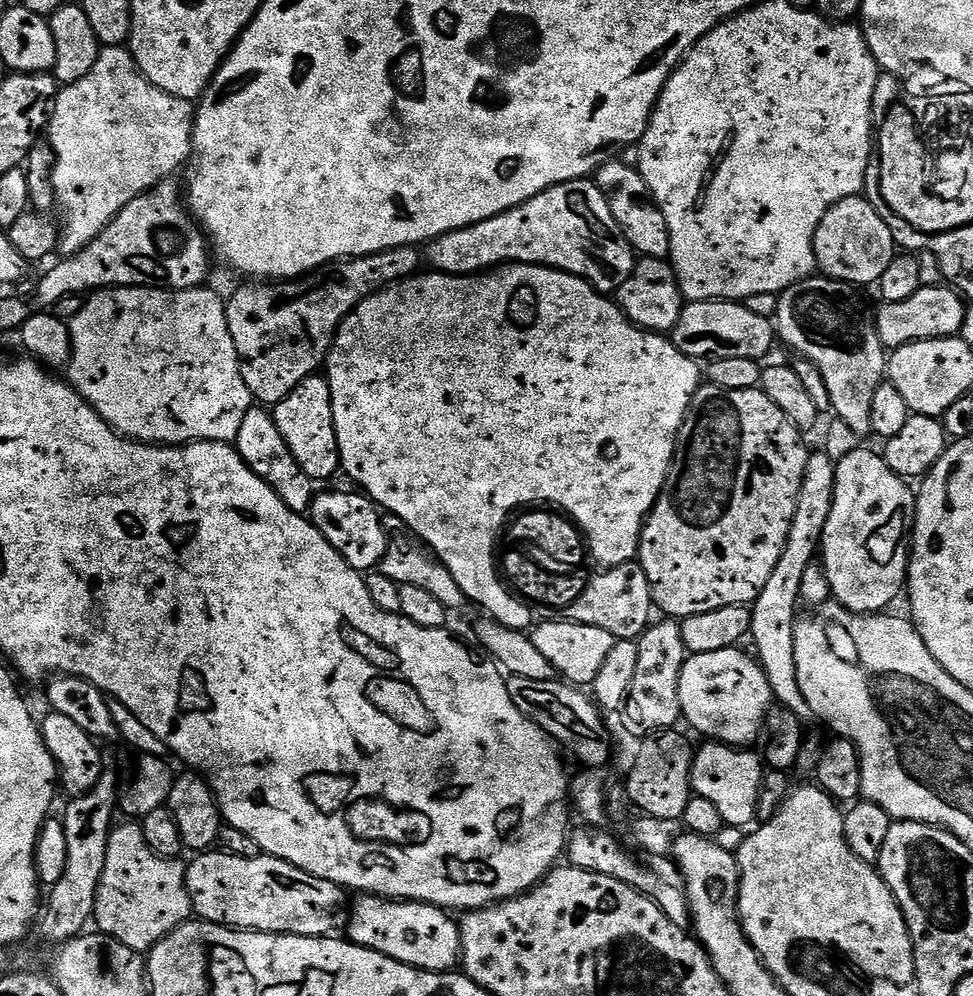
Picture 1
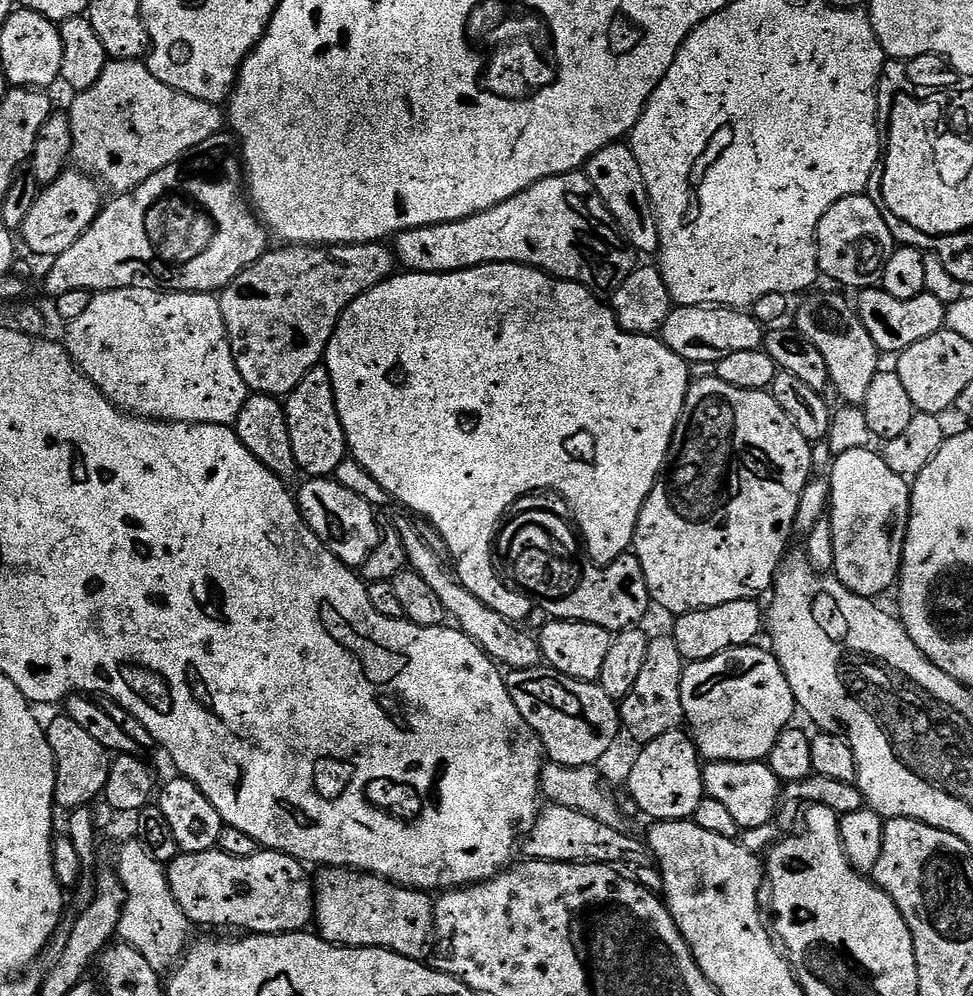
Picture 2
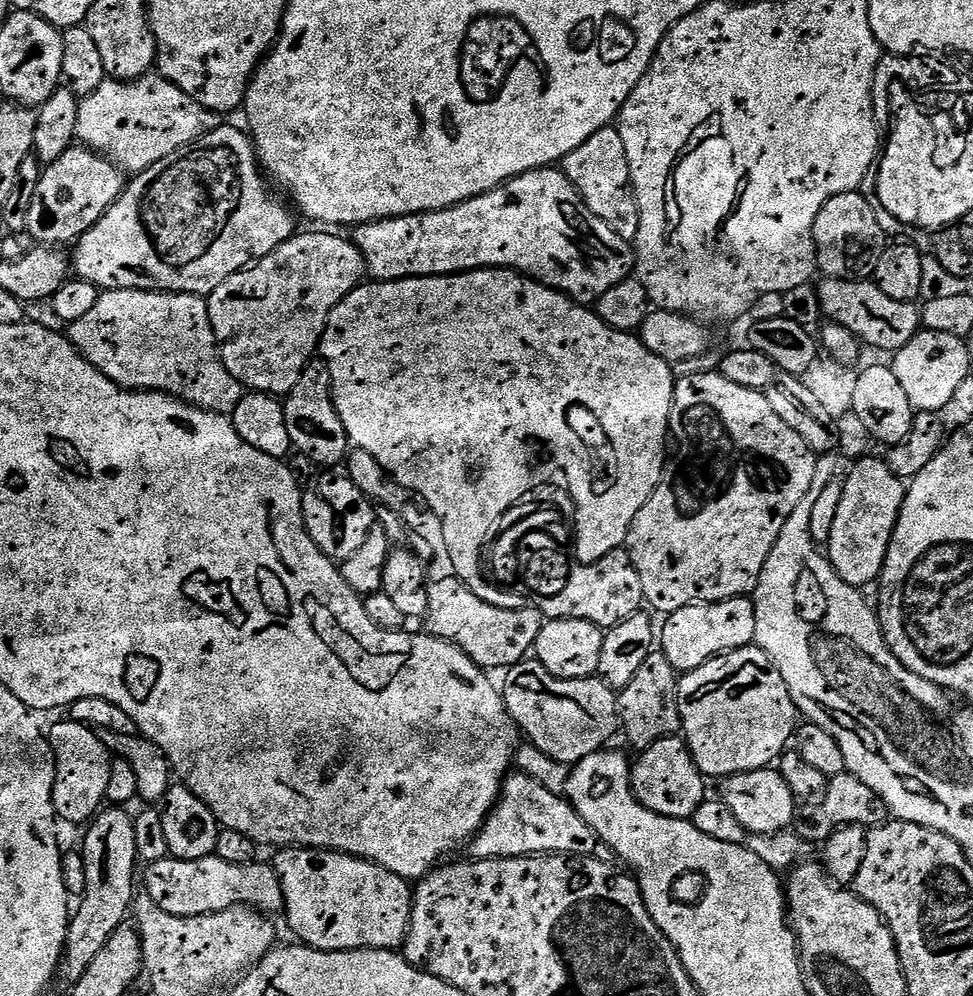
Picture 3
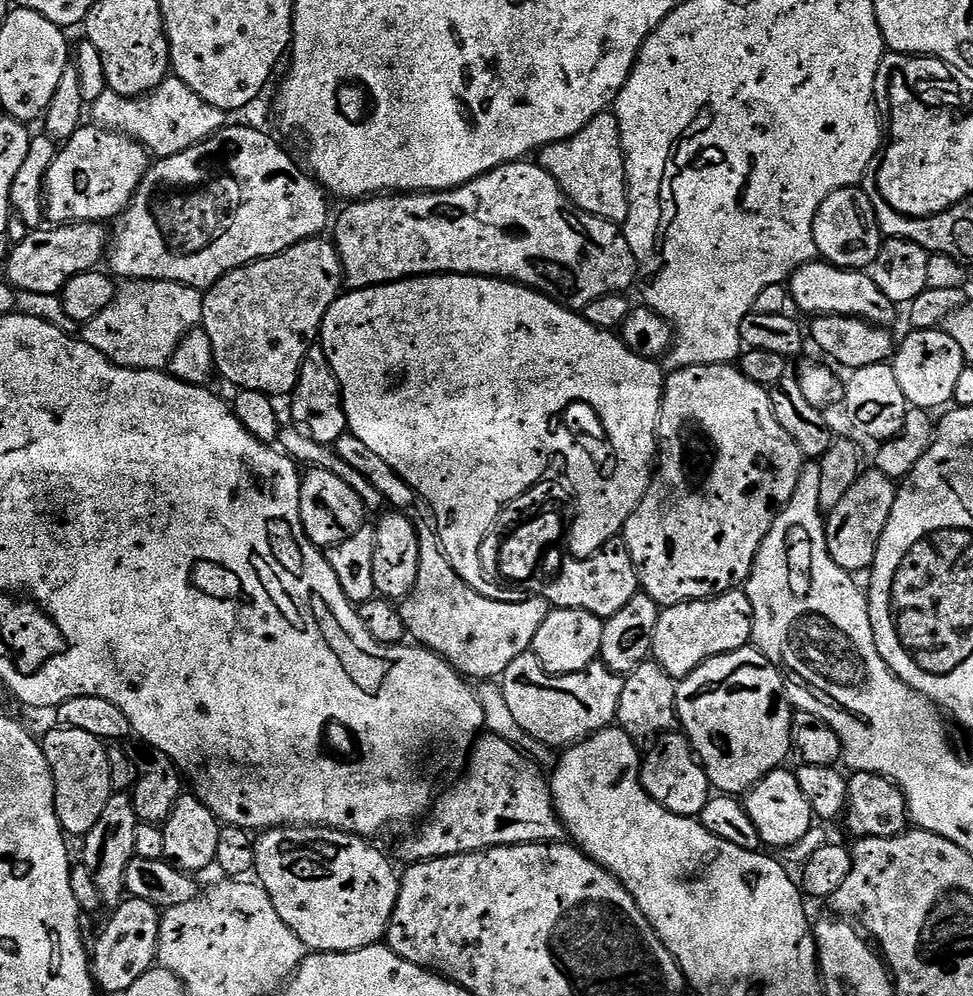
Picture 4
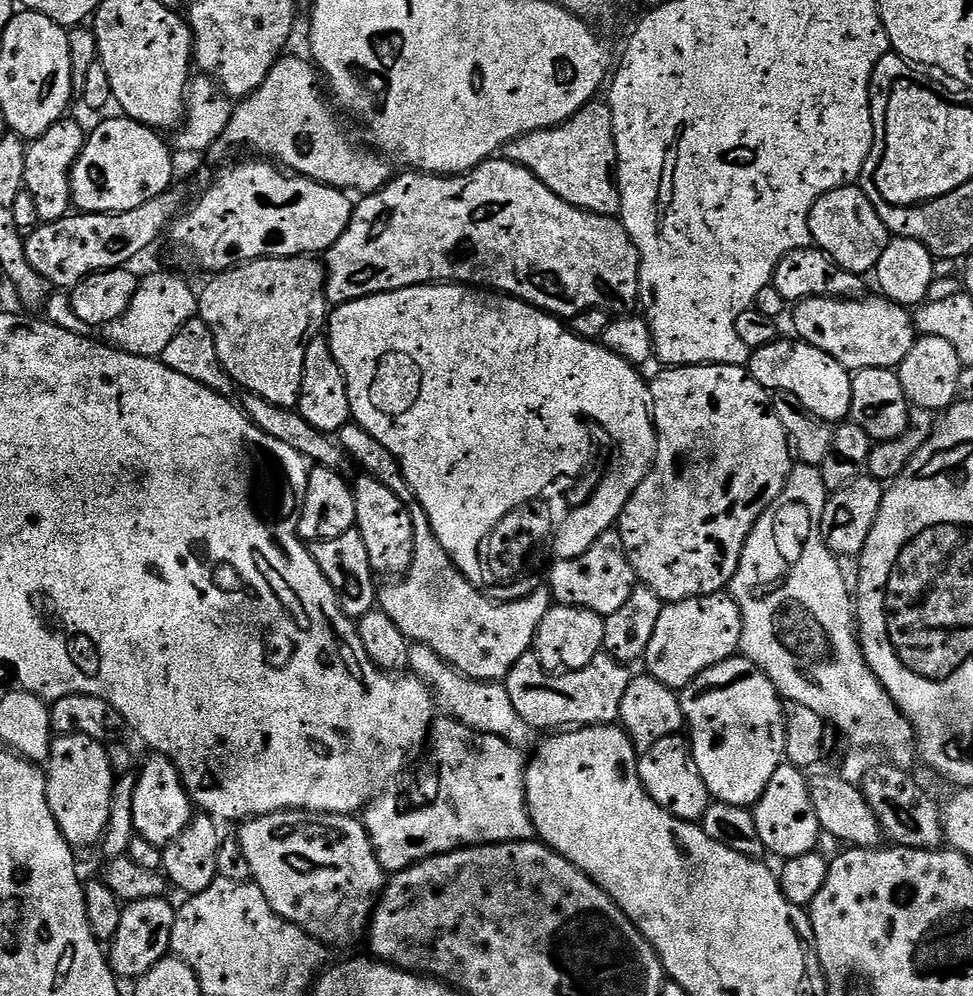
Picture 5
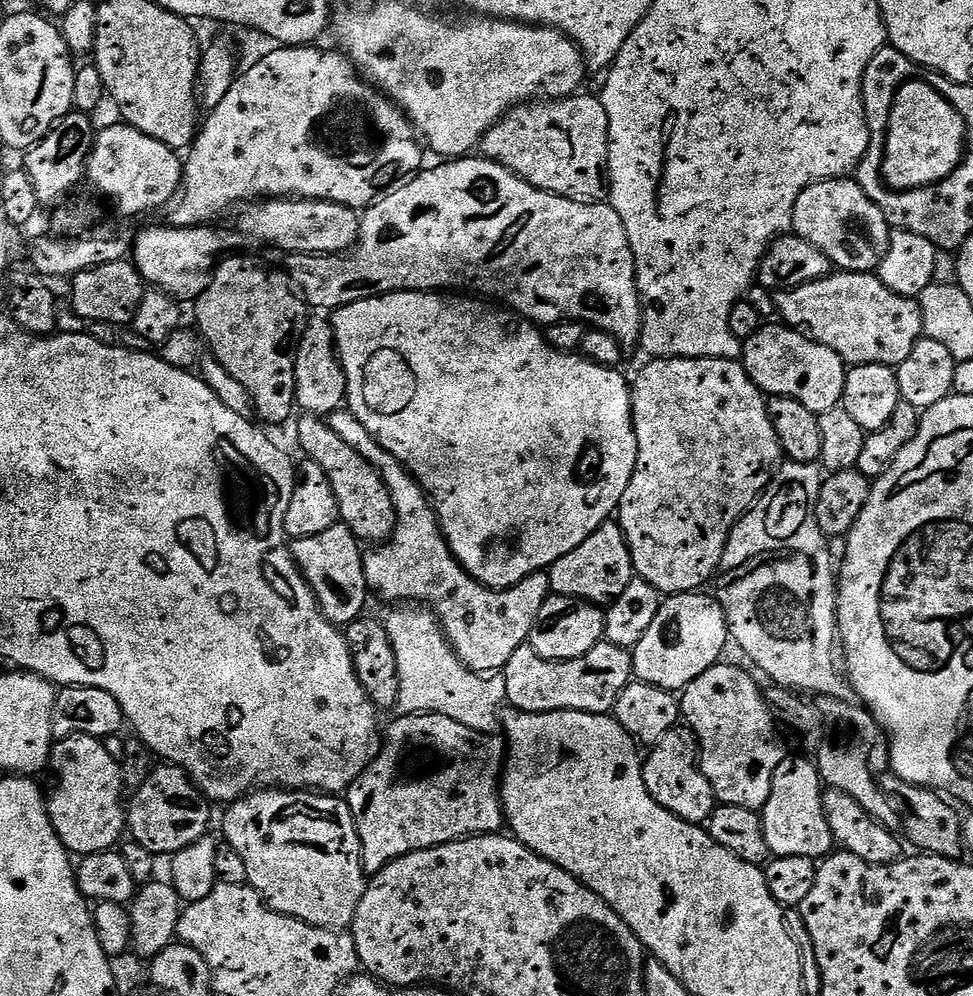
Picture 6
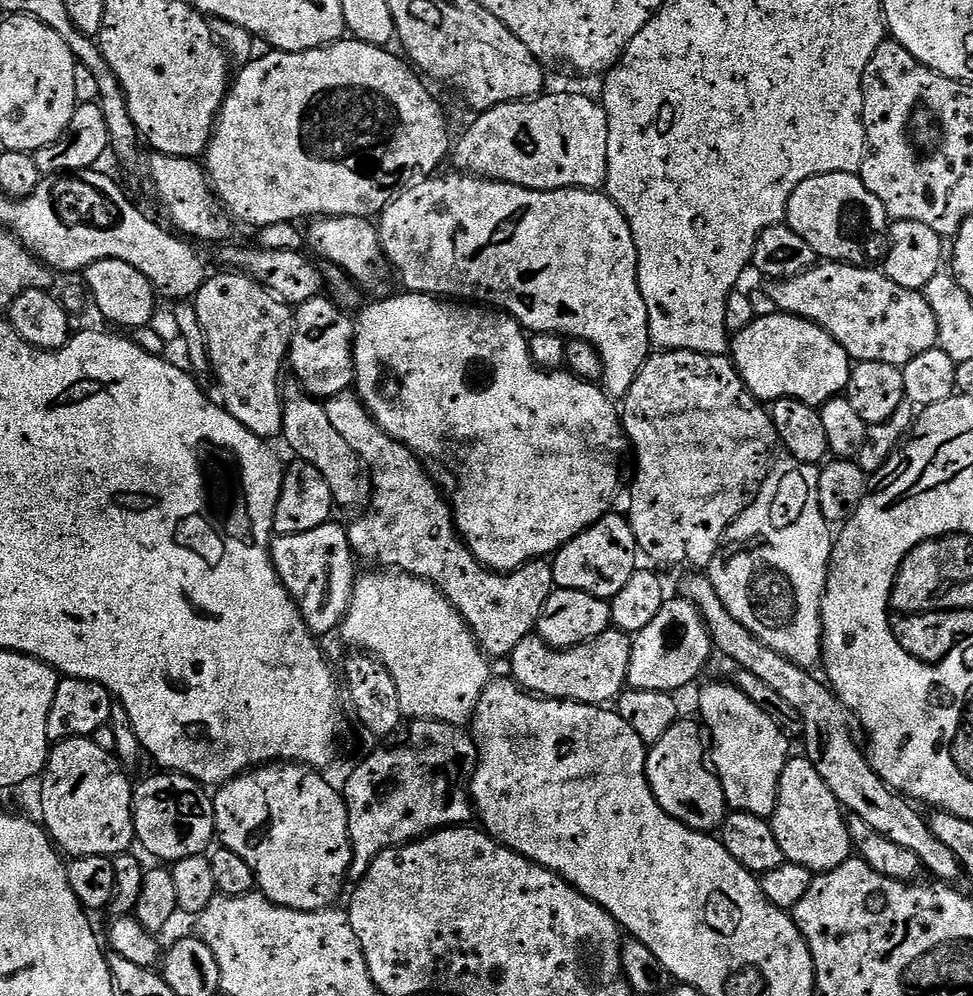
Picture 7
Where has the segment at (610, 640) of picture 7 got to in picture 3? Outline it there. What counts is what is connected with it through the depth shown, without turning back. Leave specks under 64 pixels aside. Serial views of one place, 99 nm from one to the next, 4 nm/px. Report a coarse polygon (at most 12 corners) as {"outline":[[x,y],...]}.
{"outline":[[535,658],[507,669],[504,707],[525,737],[574,766],[618,732],[599,678]]}

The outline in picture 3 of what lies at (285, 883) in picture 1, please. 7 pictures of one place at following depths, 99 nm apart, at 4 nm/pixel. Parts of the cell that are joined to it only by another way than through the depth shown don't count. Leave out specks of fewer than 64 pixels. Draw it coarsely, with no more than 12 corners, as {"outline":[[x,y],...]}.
{"outline":[[215,854],[147,865],[148,892],[172,916],[237,906],[283,913],[271,863]]}

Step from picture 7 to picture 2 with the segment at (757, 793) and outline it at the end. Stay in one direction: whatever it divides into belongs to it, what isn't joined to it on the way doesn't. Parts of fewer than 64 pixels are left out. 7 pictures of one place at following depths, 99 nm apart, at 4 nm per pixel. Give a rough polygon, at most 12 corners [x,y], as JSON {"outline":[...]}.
{"outline":[[767,647],[693,660],[683,723],[705,761],[767,761],[796,699]]}

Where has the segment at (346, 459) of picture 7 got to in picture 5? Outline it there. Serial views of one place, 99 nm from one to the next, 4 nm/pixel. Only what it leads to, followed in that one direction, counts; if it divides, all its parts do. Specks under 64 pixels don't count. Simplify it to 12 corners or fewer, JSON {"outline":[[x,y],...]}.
{"outline":[[375,476],[352,484],[355,531],[377,577],[414,550],[409,505]]}

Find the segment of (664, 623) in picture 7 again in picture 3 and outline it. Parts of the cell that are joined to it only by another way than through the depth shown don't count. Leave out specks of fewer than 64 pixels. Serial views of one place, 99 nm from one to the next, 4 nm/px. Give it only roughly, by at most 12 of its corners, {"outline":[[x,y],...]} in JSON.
{"outline":[[736,596],[671,613],[658,648],[693,672],[756,639],[756,605]]}

